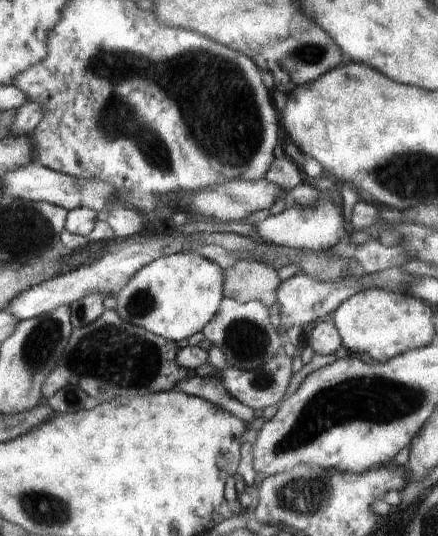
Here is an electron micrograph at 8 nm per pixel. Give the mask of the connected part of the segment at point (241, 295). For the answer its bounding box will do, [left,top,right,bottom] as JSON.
[223,260,282,307]

